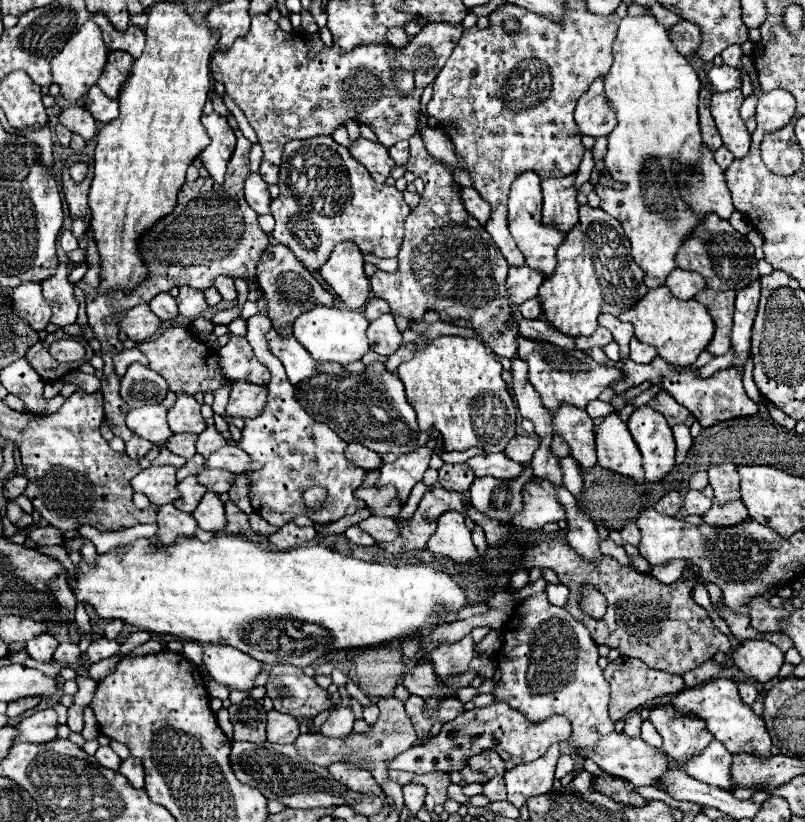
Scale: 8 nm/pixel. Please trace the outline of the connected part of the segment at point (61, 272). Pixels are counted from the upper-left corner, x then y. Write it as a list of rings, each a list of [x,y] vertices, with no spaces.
[[[61,262],[57,268],[57,274],[47,278],[41,284],[45,300],[49,300],[49,304],[53,306],[51,322],[59,328],[77,322],[77,310],[79,310],[79,304],[73,296],[73,288],[71,288],[67,276],[69,276],[69,264]]]

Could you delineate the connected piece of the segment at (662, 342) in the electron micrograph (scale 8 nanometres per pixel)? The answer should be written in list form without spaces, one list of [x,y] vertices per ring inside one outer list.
[[[667,286],[649,290],[645,298],[641,298],[629,312],[623,312],[619,318],[633,324],[637,340],[653,346],[665,362],[675,366],[691,366],[709,346],[709,340],[715,332],[713,318],[703,304],[697,300],[677,300]]]

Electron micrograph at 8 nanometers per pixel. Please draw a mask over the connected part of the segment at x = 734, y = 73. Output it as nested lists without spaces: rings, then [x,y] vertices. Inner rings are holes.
[[[723,64],[723,66],[713,66],[707,72],[707,80],[715,92],[725,92],[733,88],[741,88],[741,74],[739,70]]]

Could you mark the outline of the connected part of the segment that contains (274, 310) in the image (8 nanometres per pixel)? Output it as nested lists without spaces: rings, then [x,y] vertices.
[[[271,244],[263,252],[257,264],[257,284],[267,302],[267,314],[273,322],[273,328],[283,338],[289,338],[293,334],[293,322],[299,314],[309,312],[315,306],[335,306],[335,298],[331,296],[331,292],[327,292],[315,280],[315,276],[293,256],[293,252],[289,252],[289,248],[281,244]]]

